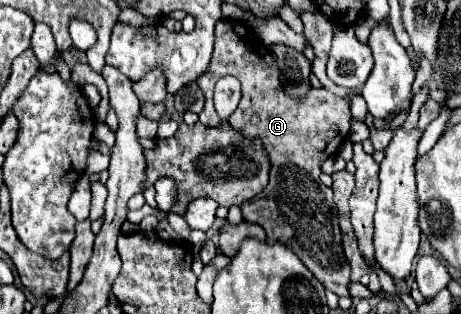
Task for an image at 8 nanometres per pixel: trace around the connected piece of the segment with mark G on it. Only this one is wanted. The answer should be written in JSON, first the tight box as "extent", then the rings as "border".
{"extent":[199,20,351,298],"border":[[[221,20],[217,24],[215,52],[205,76],[199,78],[199,88],[205,94],[205,108],[199,114],[199,122],[205,126],[219,126],[223,122],[213,106],[213,88],[219,78],[227,74],[235,76],[241,82],[241,102],[227,122],[245,138],[259,138],[271,162],[269,184],[261,196],[241,204],[243,218],[263,226],[269,242],[279,240],[287,244],[325,286],[325,290],[351,298],[351,268],[341,244],[333,190],[319,180],[321,162],[335,156],[349,134],[349,102],[333,96],[325,88],[311,88],[305,104],[291,100],[281,90],[275,60],[263,60],[259,50],[261,42],[243,22]]]}

